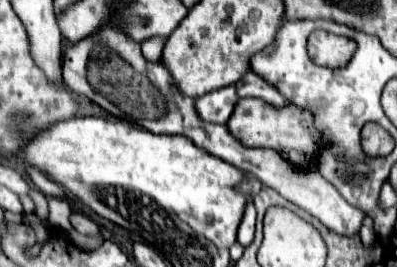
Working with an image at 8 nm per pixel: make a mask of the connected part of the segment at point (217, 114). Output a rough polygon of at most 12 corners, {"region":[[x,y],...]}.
{"region":[[233,85],[195,99],[209,123],[227,123],[237,99]]}

